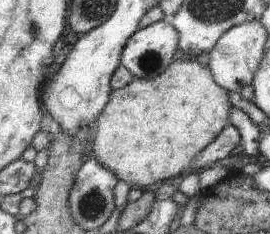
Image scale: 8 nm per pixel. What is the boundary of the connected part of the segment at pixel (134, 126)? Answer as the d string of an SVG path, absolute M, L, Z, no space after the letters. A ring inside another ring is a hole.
M188 55L175 59L169 70L153 80L136 78L127 88L114 90L111 102L99 117L98 134L94 140L94 153L97 160L113 170L120 181L131 184L133 188L149 188L157 182L165 182L171 178L189 172L193 160L201 152L205 152L222 135L225 128L232 125L231 93L215 80L211 65L201 64L199 60L190 60Z

